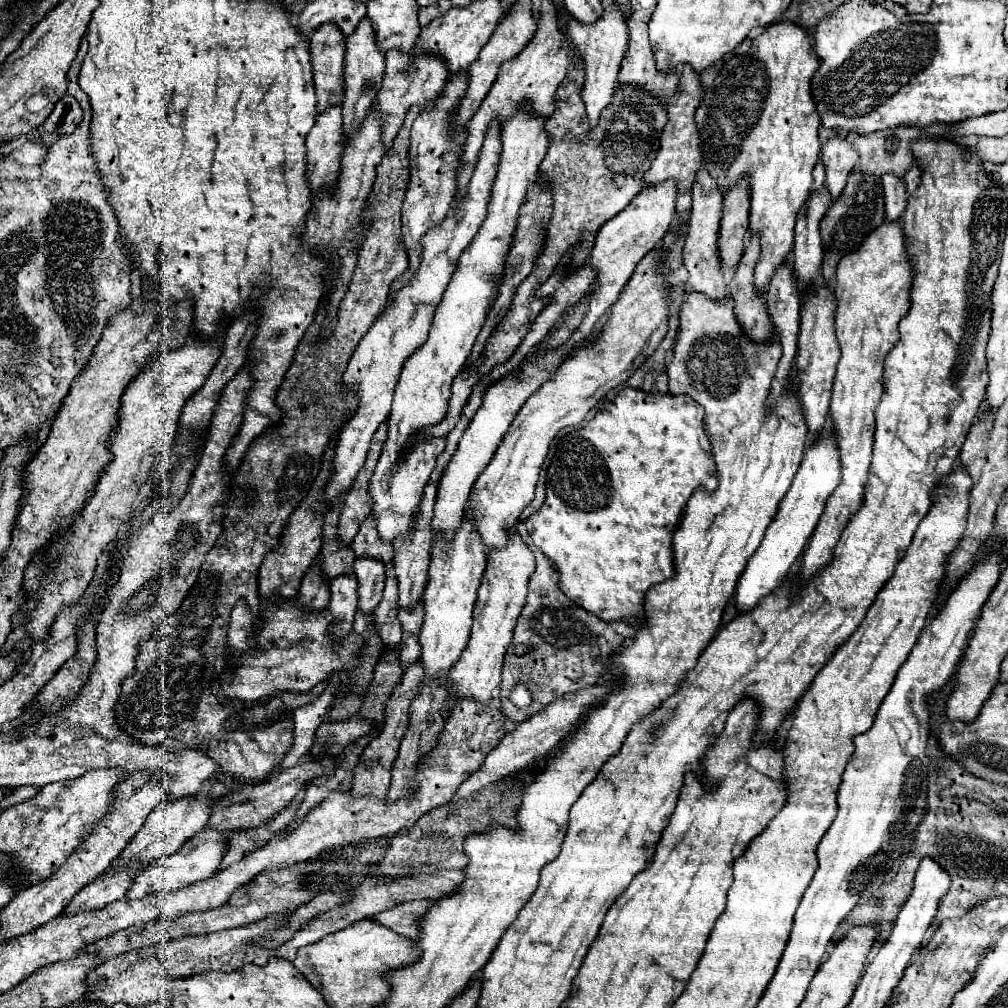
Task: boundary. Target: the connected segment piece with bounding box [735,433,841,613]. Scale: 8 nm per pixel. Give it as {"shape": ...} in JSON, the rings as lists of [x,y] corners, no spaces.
{"shape":[[[833,433],[819,435],[815,439],[815,445],[807,447],[799,471],[795,473],[793,485],[789,487],[783,501],[779,503],[775,519],[767,527],[759,549],[749,559],[747,569],[743,571],[737,583],[735,603],[741,613],[753,609],[767,593],[777,589],[781,581],[787,579],[787,575],[803,555],[803,549],[825,509],[827,497],[833,493],[835,485],[839,485],[839,477],[841,477],[841,467],[839,467],[839,449],[835,449],[835,435]]]}

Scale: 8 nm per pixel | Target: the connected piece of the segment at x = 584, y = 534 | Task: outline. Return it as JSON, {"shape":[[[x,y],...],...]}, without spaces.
{"shape":[[[625,387],[605,409],[597,411],[597,415],[581,429],[575,429],[567,433],[555,451],[555,457],[551,461],[551,467],[547,471],[547,499],[543,507],[531,515],[525,525],[533,539],[533,543],[557,565],[557,571],[561,573],[561,591],[579,607],[587,609],[589,613],[595,613],[603,621],[625,621],[639,619],[645,615],[645,593],[667,579],[675,575],[675,561],[673,561],[673,533],[681,521],[681,515],[685,511],[685,505],[689,497],[697,491],[705,489],[707,493],[713,493],[717,489],[717,465],[713,459],[713,447],[709,441],[709,435],[703,427],[703,407],[695,405],[685,395],[663,395],[663,393],[645,393],[639,389]]]}

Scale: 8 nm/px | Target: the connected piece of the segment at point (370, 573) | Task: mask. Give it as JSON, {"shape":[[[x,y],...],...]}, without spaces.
{"shape":[[[357,557],[355,575],[359,579],[359,611],[369,615],[383,597],[385,565],[371,557]]]}

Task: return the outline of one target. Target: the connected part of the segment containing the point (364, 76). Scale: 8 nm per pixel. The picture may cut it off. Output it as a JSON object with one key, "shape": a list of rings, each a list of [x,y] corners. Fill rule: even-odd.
{"shape":[[[367,17],[355,27],[355,31],[345,39],[345,43],[347,43],[347,47],[345,47],[343,71],[347,73],[347,77],[345,77],[343,129],[345,129],[345,135],[349,135],[361,125],[369,105],[375,99],[375,93],[379,91],[379,85],[383,79],[383,69],[385,69],[385,53],[379,49],[379,45],[375,45],[375,39],[371,37],[371,25],[367,25]]]}

